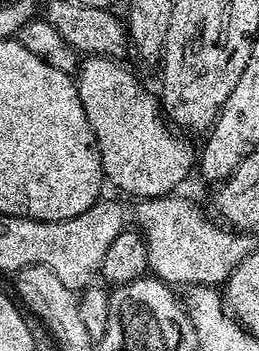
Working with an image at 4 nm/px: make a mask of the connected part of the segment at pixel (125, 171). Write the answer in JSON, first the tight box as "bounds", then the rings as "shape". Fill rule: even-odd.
{"bounds":[75,57,195,200],"shape":[[[89,57],[80,64],[79,70],[75,75],[75,82],[77,85],[77,92],[79,93],[79,101],[83,101],[83,113],[87,113],[87,121],[91,125],[91,129],[95,133],[95,141],[97,142],[97,148],[101,154],[101,170],[103,172],[104,178],[109,179],[118,187],[121,191],[126,191],[129,195],[137,195],[138,200],[142,199],[157,199],[161,195],[168,195],[170,193],[176,192],[177,187],[185,178],[189,175],[189,170],[194,170],[195,167],[195,147],[188,143],[185,139],[180,139],[175,132],[169,131],[170,124],[167,122],[166,116],[162,112],[162,106],[159,102],[158,96],[153,95],[128,71],[127,68],[121,64],[121,61],[118,61],[113,57]]]}

